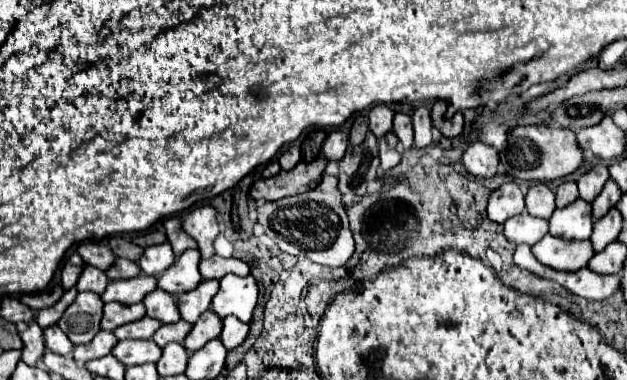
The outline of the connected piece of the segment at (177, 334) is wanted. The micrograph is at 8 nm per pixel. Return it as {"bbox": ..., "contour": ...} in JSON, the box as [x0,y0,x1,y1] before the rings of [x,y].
{"bbox":[154,320,192,348],"contour":[[[180,320],[180,322],[174,322],[174,324],[164,324],[156,334],[154,334],[154,342],[164,348],[168,342],[184,342],[184,338],[188,336],[192,324],[186,322],[186,320]]]}

